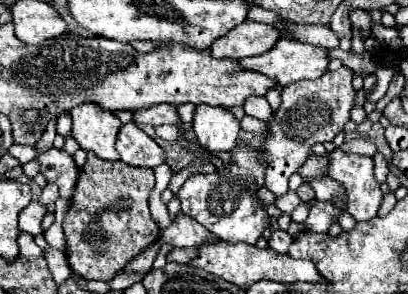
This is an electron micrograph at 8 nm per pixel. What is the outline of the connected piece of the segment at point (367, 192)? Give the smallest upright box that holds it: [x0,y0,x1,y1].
[328,149,382,221]

